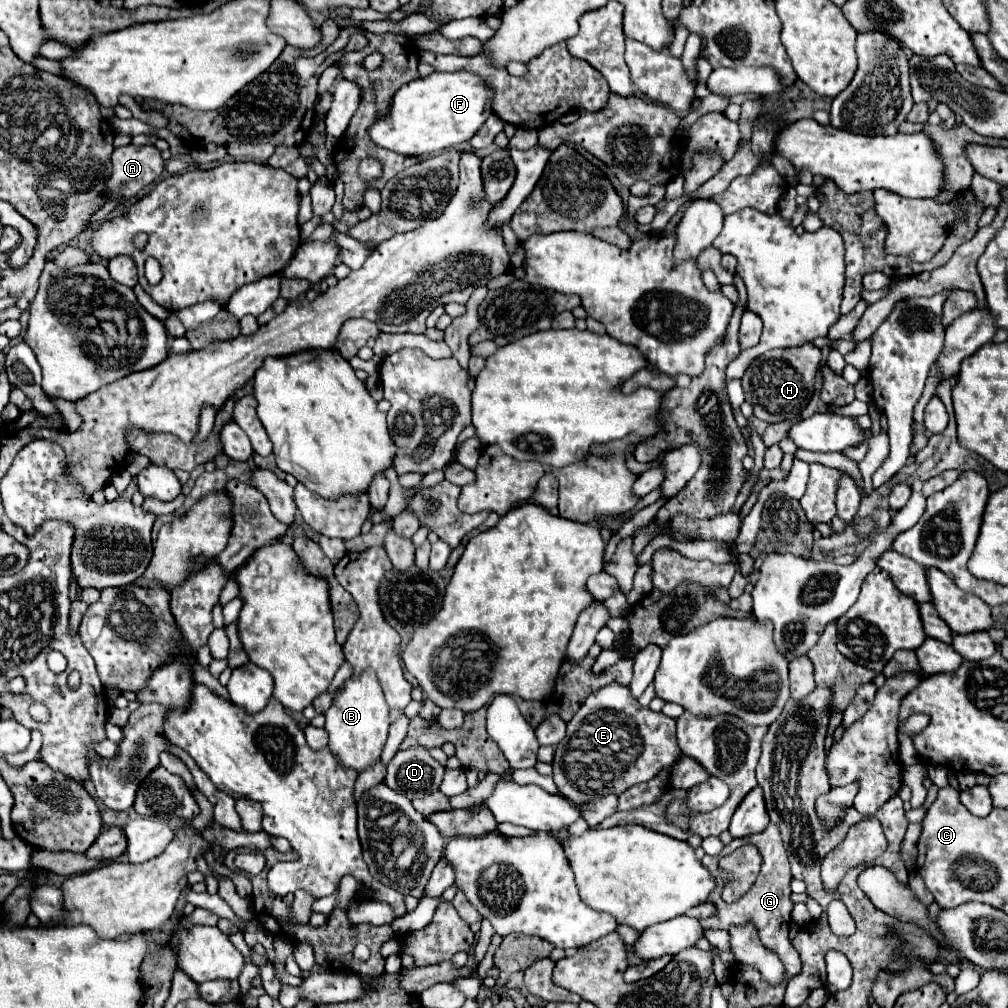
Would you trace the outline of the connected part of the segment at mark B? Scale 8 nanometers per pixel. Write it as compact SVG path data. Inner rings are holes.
M366 670L362 672L360 678L346 680L342 692L332 702L332 706L324 716L326 716L326 732L330 734L328 748L342 768L352 768L362 772L372 768L380 760L380 754L388 740L390 718L382 688L378 680L372 676L372 672Z

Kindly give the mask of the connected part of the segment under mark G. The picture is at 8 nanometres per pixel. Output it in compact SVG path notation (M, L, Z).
M770 822L766 826L766 830L762 830L758 834L750 834L750 836L744 838L733 839L730 844L725 846L720 855L730 854L740 846L751 843L758 847L763 858L762 872L758 874L756 884L748 890L748 894L744 894L742 900L738 900L734 904L726 904L722 900L721 894L723 879L716 879L716 888L710 900L718 906L718 912L714 916L710 916L708 920L704 920L702 928L704 930L718 930L718 928L732 928L732 926L746 926L746 924L756 926L762 944L766 948L776 950L776 954L784 962L786 972L788 972L788 976L786 976L784 982L788 982L790 976L794 976L796 972L800 972L800 956L796 956L796 950L792 948L792 944L788 940L790 910L792 910L792 900L790 900L790 878L792 878L792 874L790 874L790 862L788 862L788 854L786 854L786 848L784 848L778 824Z

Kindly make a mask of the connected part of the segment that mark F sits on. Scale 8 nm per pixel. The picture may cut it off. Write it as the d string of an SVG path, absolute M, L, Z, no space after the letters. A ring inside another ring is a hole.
M432 72L426 78L412 80L396 90L388 112L378 116L368 128L376 146L404 156L430 156L470 140L488 118L492 90L478 76L468 72Z

